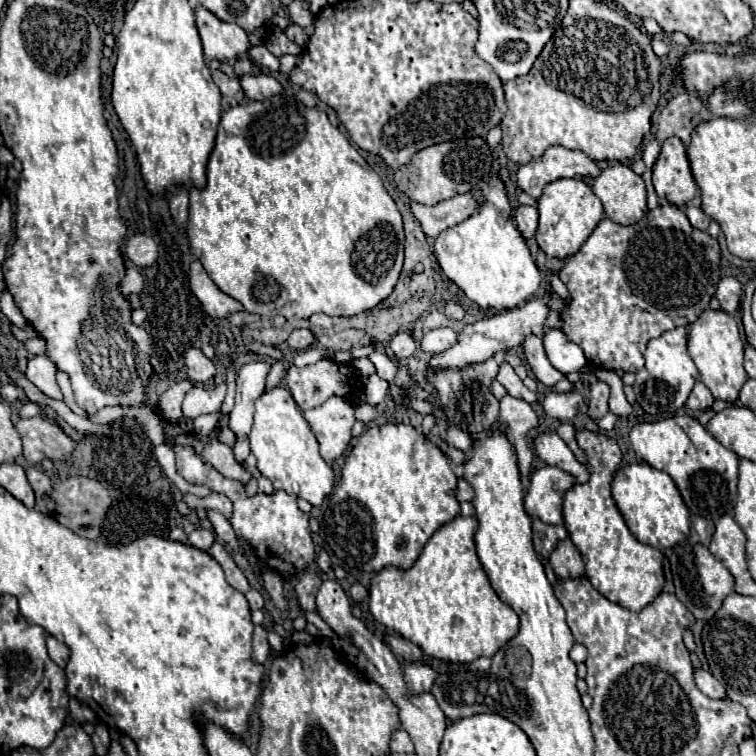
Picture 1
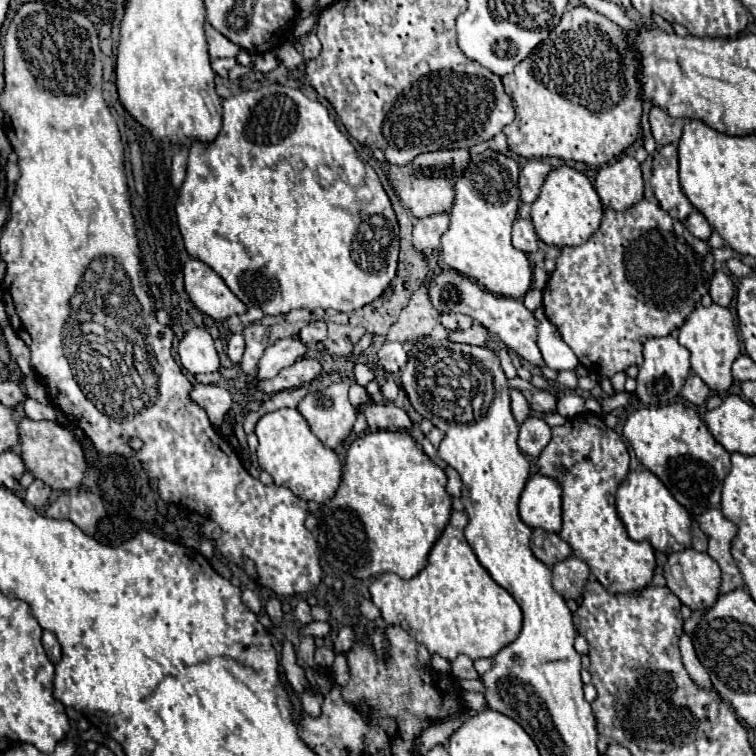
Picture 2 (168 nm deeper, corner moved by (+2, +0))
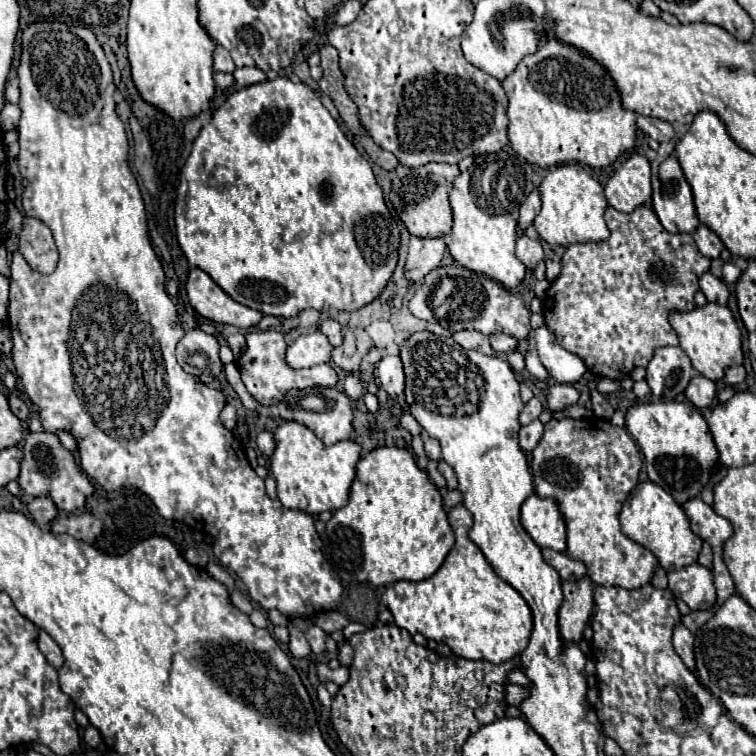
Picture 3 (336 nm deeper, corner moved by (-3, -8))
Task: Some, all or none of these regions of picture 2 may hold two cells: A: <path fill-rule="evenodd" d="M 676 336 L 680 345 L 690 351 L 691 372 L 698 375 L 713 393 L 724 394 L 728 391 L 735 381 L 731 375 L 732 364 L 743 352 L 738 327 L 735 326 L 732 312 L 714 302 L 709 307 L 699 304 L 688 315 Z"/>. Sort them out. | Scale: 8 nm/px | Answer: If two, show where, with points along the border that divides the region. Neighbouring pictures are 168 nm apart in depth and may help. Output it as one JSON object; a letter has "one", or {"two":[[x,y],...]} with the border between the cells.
{"A":"one"}

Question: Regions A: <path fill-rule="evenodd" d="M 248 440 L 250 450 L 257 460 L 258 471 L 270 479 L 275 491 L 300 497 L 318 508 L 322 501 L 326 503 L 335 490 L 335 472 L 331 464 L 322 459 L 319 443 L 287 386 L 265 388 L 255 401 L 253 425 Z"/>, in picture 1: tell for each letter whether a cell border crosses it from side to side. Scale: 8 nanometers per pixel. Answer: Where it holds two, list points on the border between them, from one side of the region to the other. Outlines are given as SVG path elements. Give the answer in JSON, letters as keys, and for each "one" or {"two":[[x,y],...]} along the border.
{"A":"one"}

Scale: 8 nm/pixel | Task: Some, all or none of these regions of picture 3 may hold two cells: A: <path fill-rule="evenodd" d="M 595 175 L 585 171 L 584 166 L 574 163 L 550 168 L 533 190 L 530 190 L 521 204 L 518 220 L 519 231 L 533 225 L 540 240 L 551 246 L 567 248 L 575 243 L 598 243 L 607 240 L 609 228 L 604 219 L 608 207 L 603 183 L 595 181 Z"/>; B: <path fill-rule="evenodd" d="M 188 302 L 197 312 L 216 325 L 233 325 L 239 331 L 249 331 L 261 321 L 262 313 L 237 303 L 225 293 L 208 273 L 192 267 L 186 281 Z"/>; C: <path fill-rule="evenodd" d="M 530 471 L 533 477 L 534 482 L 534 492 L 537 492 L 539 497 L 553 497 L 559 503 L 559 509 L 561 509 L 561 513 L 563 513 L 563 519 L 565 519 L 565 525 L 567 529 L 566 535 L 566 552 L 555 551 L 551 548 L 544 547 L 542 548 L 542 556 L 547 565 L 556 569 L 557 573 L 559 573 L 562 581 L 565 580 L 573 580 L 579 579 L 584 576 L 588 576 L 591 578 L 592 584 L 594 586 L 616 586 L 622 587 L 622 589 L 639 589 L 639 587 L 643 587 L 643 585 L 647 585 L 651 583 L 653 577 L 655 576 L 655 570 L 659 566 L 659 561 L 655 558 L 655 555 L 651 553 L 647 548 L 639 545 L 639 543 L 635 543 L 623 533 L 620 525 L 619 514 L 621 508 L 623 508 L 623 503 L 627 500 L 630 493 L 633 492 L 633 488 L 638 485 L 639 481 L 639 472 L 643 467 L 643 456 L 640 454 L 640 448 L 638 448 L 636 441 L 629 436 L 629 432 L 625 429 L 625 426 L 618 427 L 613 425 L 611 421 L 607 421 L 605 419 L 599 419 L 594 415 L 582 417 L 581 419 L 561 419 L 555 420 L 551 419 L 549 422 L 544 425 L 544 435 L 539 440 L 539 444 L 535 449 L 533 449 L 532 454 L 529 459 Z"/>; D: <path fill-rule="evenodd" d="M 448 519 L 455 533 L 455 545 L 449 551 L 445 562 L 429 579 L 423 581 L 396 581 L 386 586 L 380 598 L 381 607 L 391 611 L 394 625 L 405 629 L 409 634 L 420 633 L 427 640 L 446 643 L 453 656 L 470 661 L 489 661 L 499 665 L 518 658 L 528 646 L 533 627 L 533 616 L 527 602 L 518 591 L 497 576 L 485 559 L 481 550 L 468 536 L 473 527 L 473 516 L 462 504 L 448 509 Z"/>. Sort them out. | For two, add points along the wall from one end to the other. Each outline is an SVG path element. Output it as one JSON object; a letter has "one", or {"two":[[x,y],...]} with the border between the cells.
{"A":{"two":[[537,186],[541,205],[538,213],[532,220],[532,224]]},"B":"one","C":{"two":[[566,551],[584,565],[586,575]]},"D":"one"}

